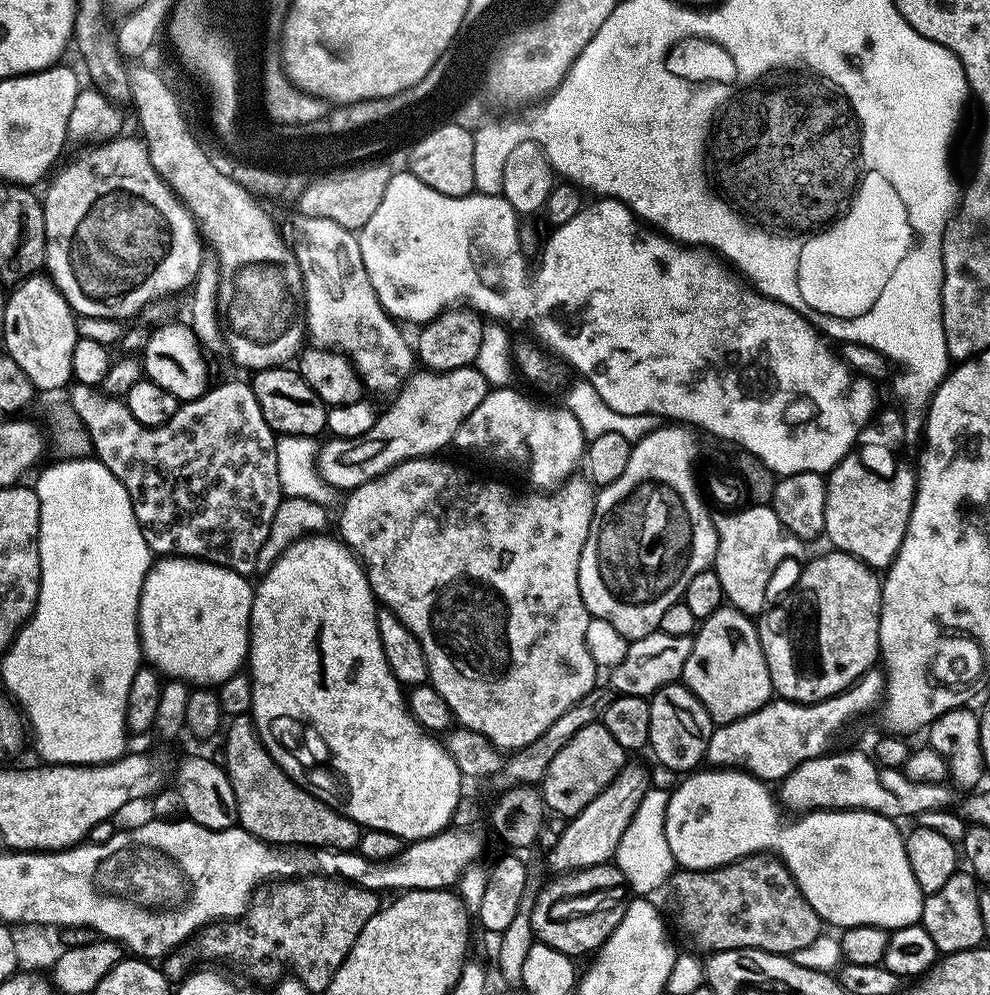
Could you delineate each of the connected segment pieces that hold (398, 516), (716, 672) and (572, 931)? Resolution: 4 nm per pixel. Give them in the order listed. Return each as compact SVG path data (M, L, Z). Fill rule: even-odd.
M421 458L395 464L378 478L362 486L351 489L344 500L344 509L340 512L340 532L338 536L351 548L356 559L364 565L368 581L377 601L392 611L408 629L418 638L428 663L428 680L432 688L442 696L442 702L451 712L453 721L459 727L469 728L472 732L486 737L496 750L522 749L530 746L540 735L547 732L571 707L588 692L597 687L597 664L590 656L586 646L586 628L590 619L582 594L578 586L578 566L586 538L590 534L590 522L594 518L596 492L587 479L572 478L555 494L532 494L536 496L504 496L500 488L487 488L476 484L468 488L468 480L460 472L455 472L448 464L436 460L440 458ZM452 484L456 496L444 496Z
M721 606L717 612L710 614L710 618L706 618L692 636L692 649L690 658L686 658L682 683L702 702L702 706L710 714L713 725L716 726L734 722L746 714L754 714L754 710L773 699L770 670L762 654L760 634L753 617L731 606Z
M609 862L579 868L576 872L565 872L557 875L540 893L535 893L532 901L532 935L546 946L554 946L554 950L562 950L562 954L573 958L581 958L587 952L595 953L614 934L618 922L622 922L630 899L630 889L622 870L615 863Z

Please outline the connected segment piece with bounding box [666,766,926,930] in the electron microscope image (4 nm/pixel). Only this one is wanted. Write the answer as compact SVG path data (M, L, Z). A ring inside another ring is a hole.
M708 766L703 770L693 770L687 773L681 780L684 781L676 789L671 789L668 805L666 806L666 842L670 842L670 854L674 854L677 865L681 869L689 872L709 872L711 868L721 868L727 864L733 864L735 860L741 860L743 856L775 853L788 868L794 882L802 890L806 902L810 902L810 906L814 906L814 910L825 925L833 924L836 930L853 928L854 926L878 926L879 928L895 930L902 926L920 923L926 893L918 886L918 878L914 878L914 870L910 870L910 862L906 858L906 846L904 845L905 833L896 829L897 821L893 817L879 816L876 812L821 810L819 812L805 812L792 818L796 820L788 821L784 820L783 814L785 815L785 813L782 811L773 789L771 792L768 789L771 787L765 781L758 779L757 776L750 775L749 772L735 768Z

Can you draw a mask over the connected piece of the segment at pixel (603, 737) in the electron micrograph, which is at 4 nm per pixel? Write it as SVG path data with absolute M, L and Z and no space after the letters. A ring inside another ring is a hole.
M595 722L582 726L551 759L539 785L545 809L565 818L577 816L579 812L586 810L586 806L590 806L590 802L594 802L594 798L598 798L598 794L602 794L602 790L606 790L606 786L614 782L625 763L624 748L614 742L614 737L610 730L606 730L604 723Z

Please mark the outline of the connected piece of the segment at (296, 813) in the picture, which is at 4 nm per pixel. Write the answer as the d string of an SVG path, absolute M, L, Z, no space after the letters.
M245 714L243 716L234 716L227 721L226 730L228 726L228 733L224 736L224 760L222 759L222 767L228 773L230 778L230 786L234 786L234 798L238 798L238 814L236 815L239 827L245 828L247 832L253 832L259 840L264 840L268 844L278 844L281 846L303 846L305 848L330 848L333 852L351 852L360 843L362 829L360 825L355 824L349 816L343 816L337 808L332 808L326 802L322 802L316 796L311 796L307 788L300 784L295 784L291 778L284 773L278 766L278 762L274 762L274 758L266 750L264 743L260 741L260 735L256 733L256 725L252 723L251 715Z

